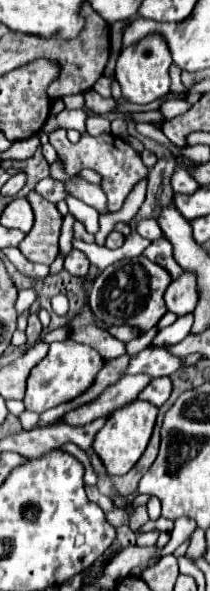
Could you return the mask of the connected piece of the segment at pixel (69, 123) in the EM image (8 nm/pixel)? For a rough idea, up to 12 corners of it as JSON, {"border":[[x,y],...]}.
{"border":[[65,109],[43,125],[49,133],[59,125],[87,133],[83,109]]}

